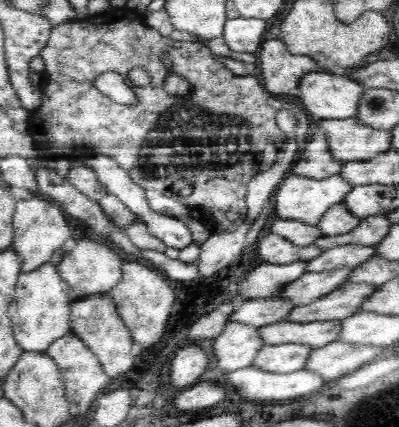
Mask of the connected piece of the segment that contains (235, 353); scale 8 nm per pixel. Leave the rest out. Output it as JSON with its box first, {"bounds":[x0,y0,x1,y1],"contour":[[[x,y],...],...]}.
{"bounds":[209,322,265,373],"contour":[[[238,322],[226,324],[209,342],[216,366],[225,373],[250,366],[265,345],[257,326]]]}

